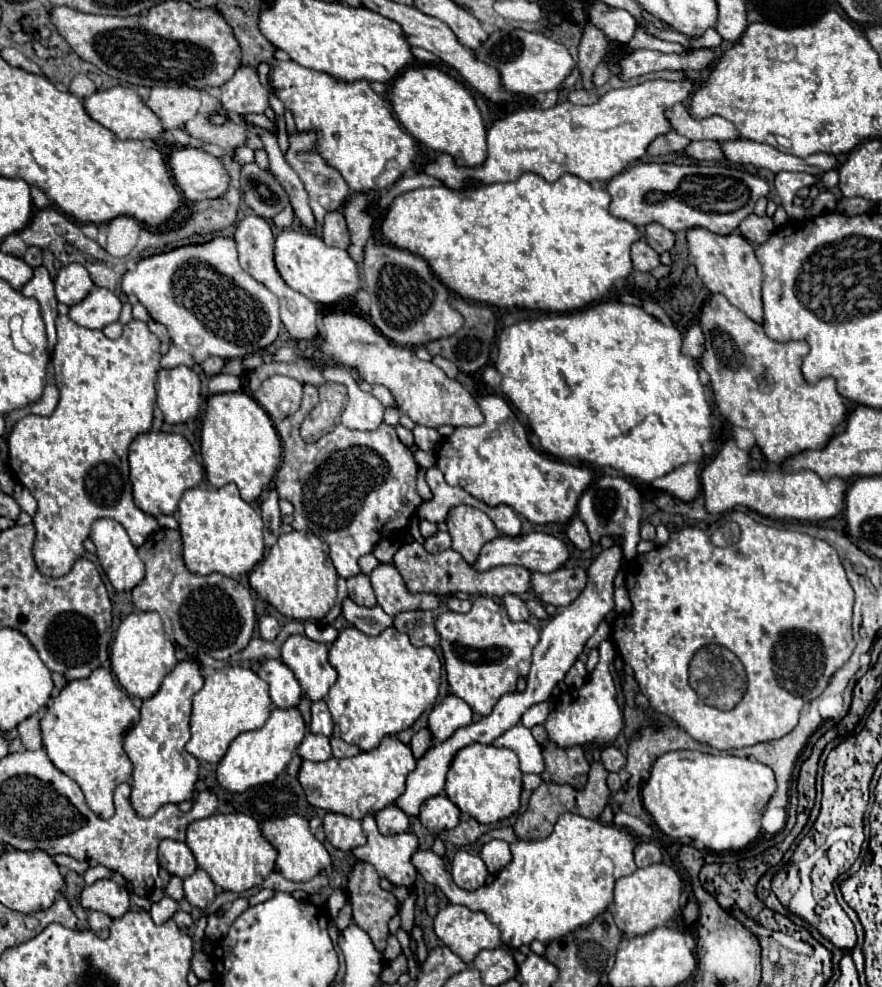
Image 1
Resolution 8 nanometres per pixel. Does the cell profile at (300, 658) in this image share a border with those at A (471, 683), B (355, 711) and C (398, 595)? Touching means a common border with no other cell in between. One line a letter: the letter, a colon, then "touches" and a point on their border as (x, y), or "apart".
A: apart
B: touches (334, 669)
C: apart

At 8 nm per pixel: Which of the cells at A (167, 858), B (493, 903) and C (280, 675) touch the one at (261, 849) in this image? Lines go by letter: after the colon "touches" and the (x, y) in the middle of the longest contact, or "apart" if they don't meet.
A: touches (191, 851)
B: apart
C: apart

